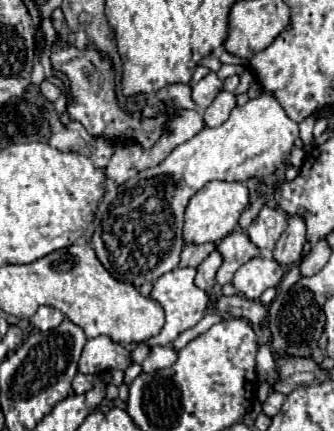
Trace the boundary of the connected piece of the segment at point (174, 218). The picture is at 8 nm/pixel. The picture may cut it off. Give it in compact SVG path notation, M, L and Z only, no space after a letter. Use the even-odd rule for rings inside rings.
M263 92L259 98L249 100L245 106L235 106L227 122L223 122L217 128L203 128L201 132L197 132L197 136L177 146L159 166L139 172L135 178L127 180L117 190L105 194L95 214L93 248L97 252L97 258L119 282L133 284L135 288L141 288L145 282L155 282L159 276L171 272L179 264L179 254L185 246L183 214L191 196L211 180L245 182L249 178L263 178L273 174L289 158L289 152L297 136L297 124L285 114L285 110L271 92Z

